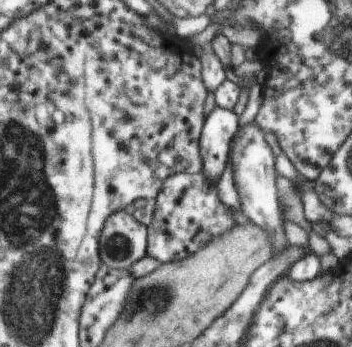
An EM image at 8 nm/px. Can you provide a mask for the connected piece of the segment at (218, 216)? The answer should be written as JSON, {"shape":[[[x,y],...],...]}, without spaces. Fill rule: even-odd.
{"shape":[[[177,173],[165,181],[163,190],[155,198],[154,218],[149,226],[147,255],[157,258],[161,265],[177,261],[203,248],[209,240],[228,232],[235,226],[230,208],[217,196],[217,185],[200,173]]]}

